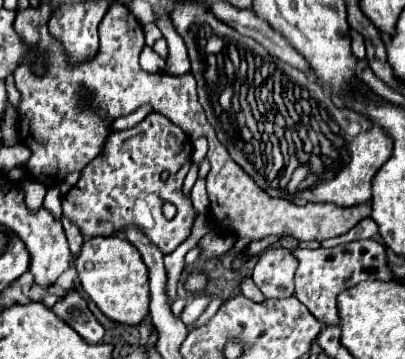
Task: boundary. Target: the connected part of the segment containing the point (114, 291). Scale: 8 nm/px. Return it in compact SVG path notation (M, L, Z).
M91 237L81 245L79 255L73 257L79 283L85 295L95 301L103 315L121 325L139 325L149 313L149 281L147 267L139 251L125 241L125 237Z

